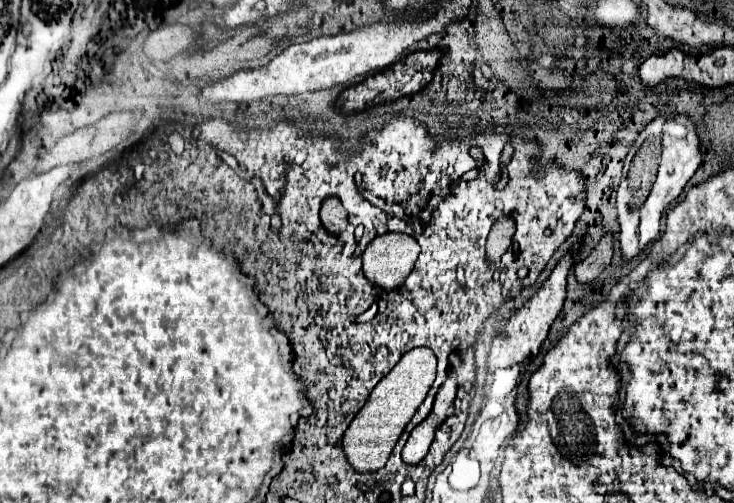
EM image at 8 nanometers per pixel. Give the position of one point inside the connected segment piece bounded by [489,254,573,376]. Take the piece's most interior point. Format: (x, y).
(521, 338)

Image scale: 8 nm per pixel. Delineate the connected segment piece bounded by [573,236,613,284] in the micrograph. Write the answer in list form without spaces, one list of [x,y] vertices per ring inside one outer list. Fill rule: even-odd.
[[[603,236],[601,242],[591,250],[591,254],[573,266],[577,282],[585,284],[595,280],[609,266],[611,256],[613,256],[613,240],[611,236]]]

